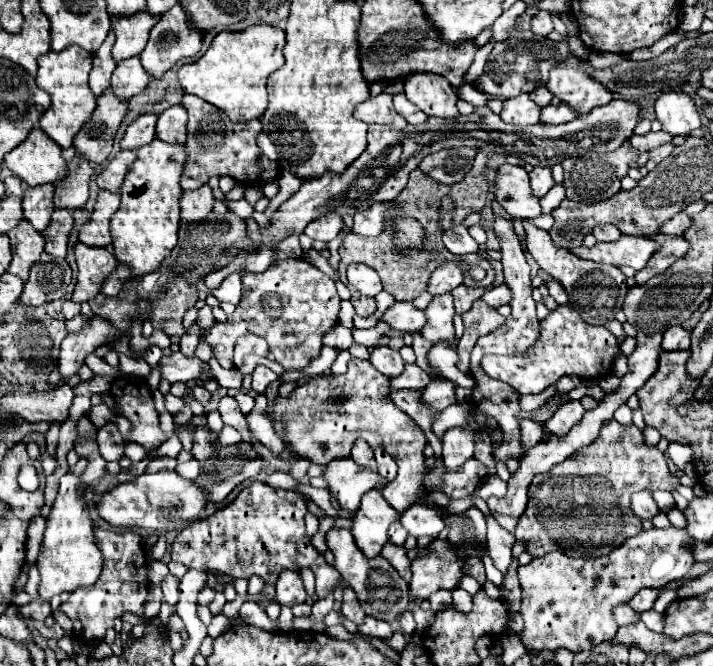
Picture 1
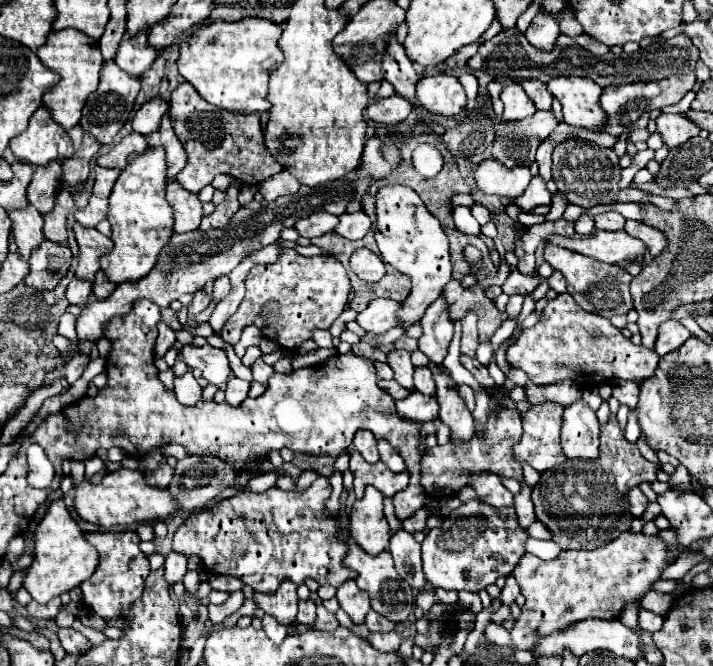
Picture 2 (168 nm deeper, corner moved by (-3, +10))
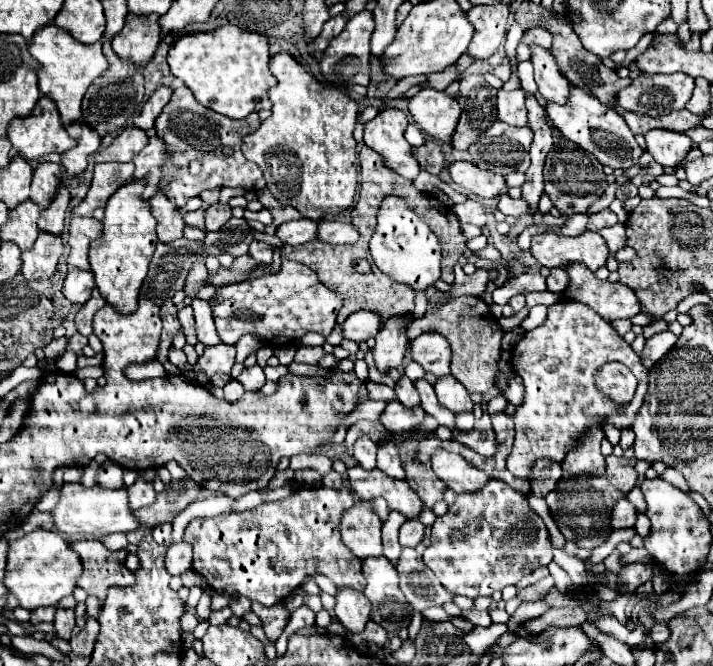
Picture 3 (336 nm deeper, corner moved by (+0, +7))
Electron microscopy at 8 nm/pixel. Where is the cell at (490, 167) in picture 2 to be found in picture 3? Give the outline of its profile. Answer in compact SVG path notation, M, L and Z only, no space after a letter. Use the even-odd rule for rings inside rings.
M452 161L448 165L448 173L454 183L458 183L460 187L464 187L468 193L476 197L490 199L504 193L506 189L506 180L502 175L484 171L470 161Z

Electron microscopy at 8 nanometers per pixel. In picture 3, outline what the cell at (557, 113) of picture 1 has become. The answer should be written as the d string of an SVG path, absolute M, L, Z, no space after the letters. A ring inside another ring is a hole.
M496 121L490 129L482 133L476 145L470 147L472 163L482 169L508 175L512 171L526 171L530 157L532 131L528 127L512 127Z

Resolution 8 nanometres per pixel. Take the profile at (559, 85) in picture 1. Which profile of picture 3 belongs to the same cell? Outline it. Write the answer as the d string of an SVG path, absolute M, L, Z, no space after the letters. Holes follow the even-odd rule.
M570 87L570 99L566 105L548 103L546 115L566 139L576 143L586 153L592 153L602 165L608 165L612 169L630 169L644 153L644 149L640 149L640 145L636 143L634 133L626 125L624 117L618 115L614 109L604 107L596 97L580 91L578 87Z

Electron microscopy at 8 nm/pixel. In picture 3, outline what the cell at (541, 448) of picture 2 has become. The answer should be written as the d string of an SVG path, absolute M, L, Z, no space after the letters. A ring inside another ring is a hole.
M570 299L550 305L548 319L540 327L524 333L512 351L512 363L514 371L524 381L526 397L514 411L516 441L512 447L512 459L508 459L506 465L512 475L524 479L530 475L532 463L540 457L548 455L562 463L566 453L576 447L578 439L586 435L592 425L602 429L608 421L612 421L612 425L620 431L630 429L648 389L648 369L644 369L632 347L588 305ZM610 361L624 363L638 379L634 399L624 413L616 413L616 409L598 395L594 385L594 373L600 365Z

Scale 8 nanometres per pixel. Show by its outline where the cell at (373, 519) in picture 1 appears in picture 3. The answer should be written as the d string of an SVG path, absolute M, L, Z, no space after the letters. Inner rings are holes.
M370 501L354 503L340 521L340 535L344 545L358 559L380 557L382 555L382 539L380 539L382 521L372 511Z

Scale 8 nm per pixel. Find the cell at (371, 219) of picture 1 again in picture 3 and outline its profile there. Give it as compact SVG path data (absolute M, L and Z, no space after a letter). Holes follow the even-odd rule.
M322 219L318 223L318 241L328 245L352 245L358 241L358 231L350 223Z

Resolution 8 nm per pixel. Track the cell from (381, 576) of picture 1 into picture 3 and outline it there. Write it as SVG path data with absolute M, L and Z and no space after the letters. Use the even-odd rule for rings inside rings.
M368 557L362 563L362 573L368 581L364 595L372 603L372 619L388 633L408 627L412 609L398 587L398 573L386 557Z

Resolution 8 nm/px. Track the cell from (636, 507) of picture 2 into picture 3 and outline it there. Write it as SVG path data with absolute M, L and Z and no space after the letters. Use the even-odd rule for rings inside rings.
M622 497L612 509L610 527L612 529L628 529L628 527L634 527L634 521L636 521L636 509L626 497Z

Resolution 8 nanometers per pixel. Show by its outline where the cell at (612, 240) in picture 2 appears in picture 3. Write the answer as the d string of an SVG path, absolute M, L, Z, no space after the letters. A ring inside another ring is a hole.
M584 231L578 237L564 237L560 233L536 233L532 237L530 253L542 267L566 267L570 263L584 263L590 271L606 265L606 241L600 233Z

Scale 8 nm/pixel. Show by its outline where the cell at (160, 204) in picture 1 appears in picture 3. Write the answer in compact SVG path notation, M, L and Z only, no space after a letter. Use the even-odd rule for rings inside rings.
M134 181L122 185L106 203L104 229L102 237L98 237L90 245L90 269L96 279L96 287L104 301L112 305L118 313L130 315L138 307L140 285L148 273L148 265L152 261L158 237L156 237L156 221L150 213L148 201L140 199L144 191L142 181Z

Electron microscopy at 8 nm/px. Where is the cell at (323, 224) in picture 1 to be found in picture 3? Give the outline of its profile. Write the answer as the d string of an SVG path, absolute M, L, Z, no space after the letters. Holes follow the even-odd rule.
M298 219L282 223L276 229L276 237L282 241L282 245L304 245L316 237L316 221Z

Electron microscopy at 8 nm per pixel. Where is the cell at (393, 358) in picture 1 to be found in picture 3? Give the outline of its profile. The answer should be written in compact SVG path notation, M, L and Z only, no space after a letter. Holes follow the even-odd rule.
M402 377L398 383L396 383L396 399L406 405L408 409L414 409L414 407L420 407L420 401L418 401L418 391L414 389L414 383L408 379L408 377Z

